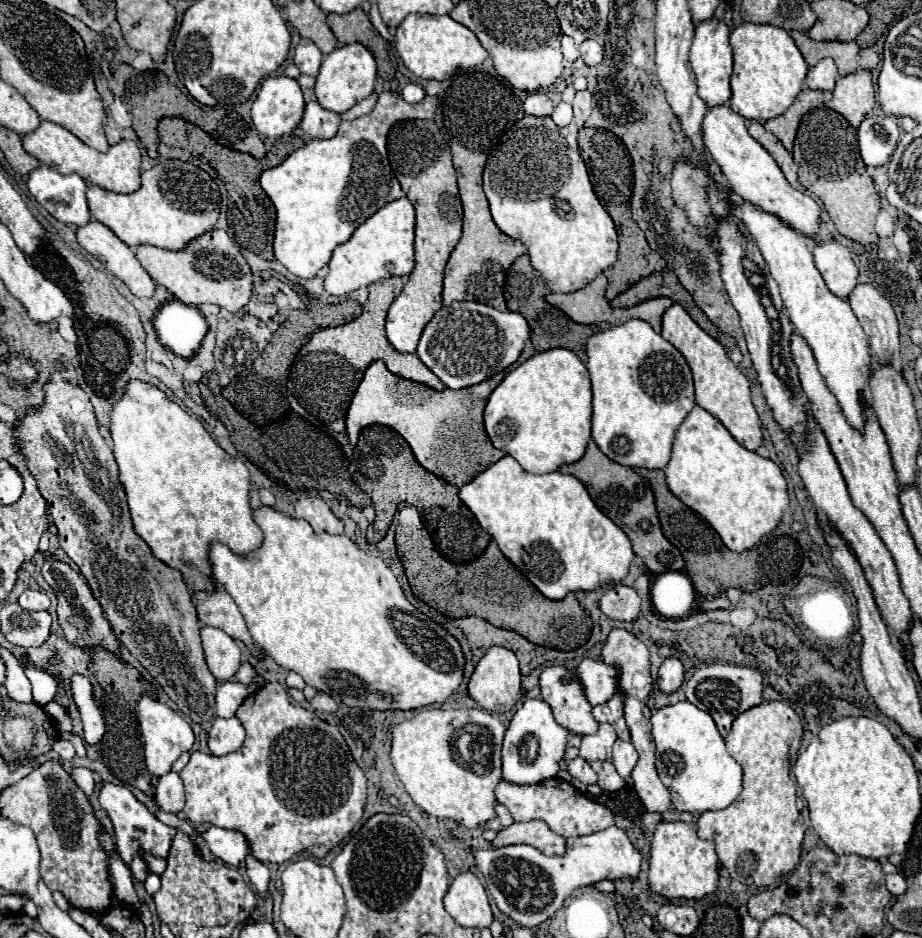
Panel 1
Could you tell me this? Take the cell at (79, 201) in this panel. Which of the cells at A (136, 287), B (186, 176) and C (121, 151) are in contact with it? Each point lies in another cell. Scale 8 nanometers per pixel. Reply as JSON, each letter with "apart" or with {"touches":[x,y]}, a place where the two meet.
{"A":{"touches":[84,225]},"B":{"touches":[87,202]},"C":{"touches":[66,174]}}

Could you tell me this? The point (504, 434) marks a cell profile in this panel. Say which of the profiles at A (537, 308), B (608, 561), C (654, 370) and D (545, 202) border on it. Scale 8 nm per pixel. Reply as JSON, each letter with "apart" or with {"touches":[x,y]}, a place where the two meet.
{"A":{"touches":[562,347]},"B":{"touches":[525,469]},"C":{"touches":[592,399]},"D":"apart"}

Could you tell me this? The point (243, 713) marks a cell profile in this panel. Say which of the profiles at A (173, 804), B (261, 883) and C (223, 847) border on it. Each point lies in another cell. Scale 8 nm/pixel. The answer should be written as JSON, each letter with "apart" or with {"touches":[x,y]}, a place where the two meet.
{"A":{"touches":[183,789]},"B":{"touches":[259,860]},"C":{"touches":[237,831]}}

